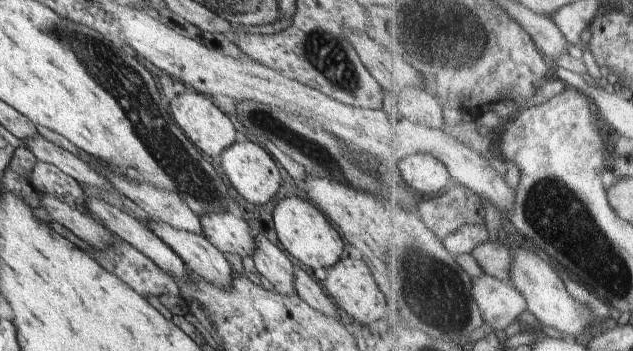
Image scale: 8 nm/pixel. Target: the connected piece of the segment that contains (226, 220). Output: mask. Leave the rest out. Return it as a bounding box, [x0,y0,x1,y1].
[199,211,255,257]

